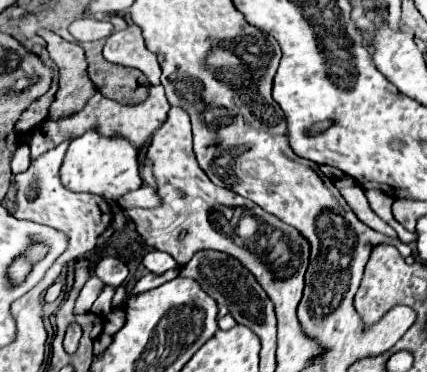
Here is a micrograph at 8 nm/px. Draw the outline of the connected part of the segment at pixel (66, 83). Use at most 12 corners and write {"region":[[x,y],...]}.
{"region":[[40,30],[59,70],[50,118],[82,110],[96,88],[78,44]]}

